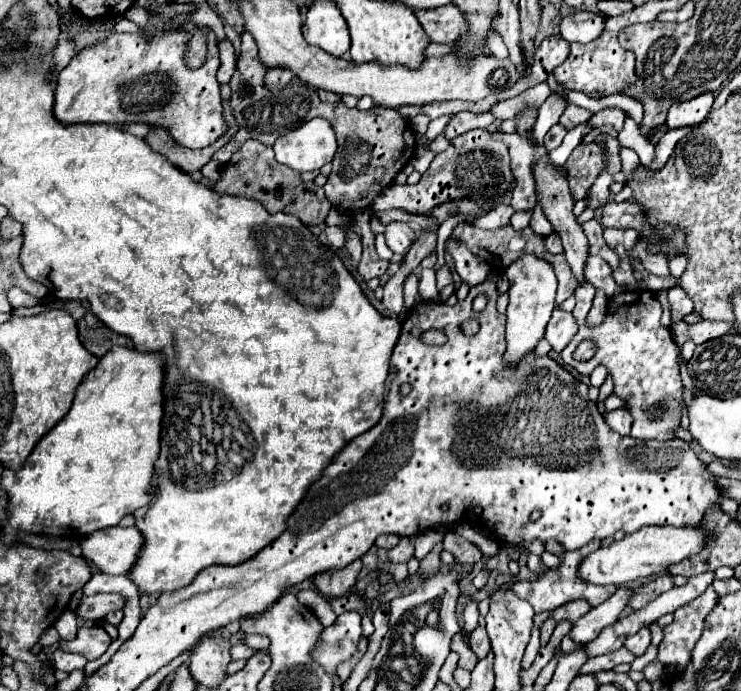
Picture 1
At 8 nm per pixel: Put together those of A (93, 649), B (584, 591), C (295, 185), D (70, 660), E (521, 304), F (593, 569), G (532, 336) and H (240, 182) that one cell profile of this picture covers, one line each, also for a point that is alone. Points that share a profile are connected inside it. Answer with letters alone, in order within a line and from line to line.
A
B
C H
D
E G
F

